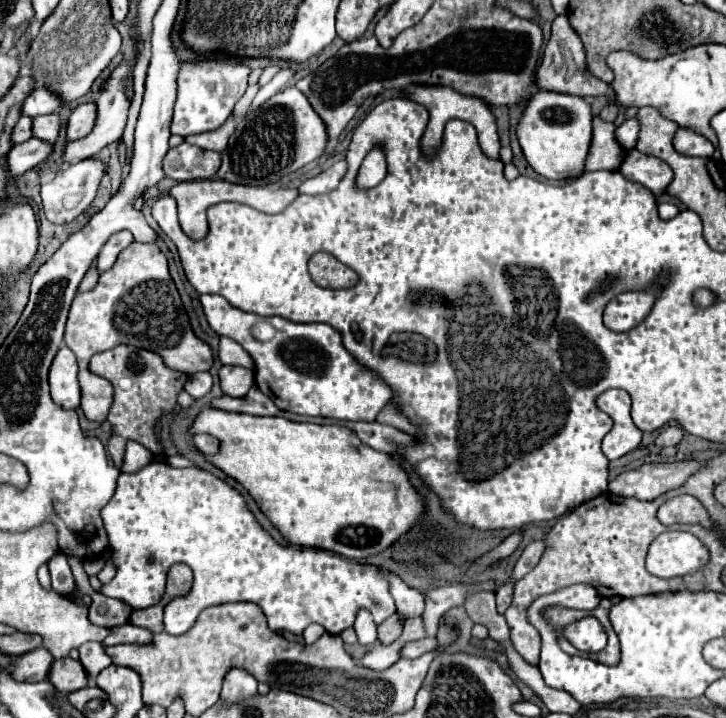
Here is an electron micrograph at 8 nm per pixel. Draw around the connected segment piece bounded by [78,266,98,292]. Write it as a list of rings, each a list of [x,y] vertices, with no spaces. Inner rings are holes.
[[[92,266],[92,268],[86,272],[86,276],[84,276],[78,292],[88,292],[88,290],[92,290],[92,288],[96,286],[96,282],[98,282],[98,272],[96,272],[96,268]]]

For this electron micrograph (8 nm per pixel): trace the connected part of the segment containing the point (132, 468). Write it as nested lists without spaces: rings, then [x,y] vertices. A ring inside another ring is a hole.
[[[128,440],[124,454],[124,462],[121,471],[125,473],[134,473],[136,470],[144,467],[144,464],[150,464],[154,454],[146,450],[144,446],[136,441]]]

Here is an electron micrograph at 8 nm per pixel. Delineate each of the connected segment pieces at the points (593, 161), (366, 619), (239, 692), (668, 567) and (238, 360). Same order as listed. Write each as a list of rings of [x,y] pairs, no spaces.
[[[594,116],[594,138],[586,160],[586,170],[618,170],[624,160],[624,148],[614,136],[616,126]]]
[[[362,609],[358,612],[353,628],[358,634],[360,644],[364,644],[364,646],[374,646],[376,644],[376,640],[378,640],[377,625],[368,610]]]
[[[232,668],[224,678],[224,688],[220,698],[226,702],[238,702],[238,700],[244,700],[246,696],[254,696],[256,686],[258,682],[248,670]]]
[[[667,531],[650,544],[646,569],[661,578],[684,576],[700,570],[706,558],[708,550],[698,538],[688,532]]]
[[[220,337],[218,357],[223,365],[238,365],[254,371],[254,360],[250,354],[228,337]]]

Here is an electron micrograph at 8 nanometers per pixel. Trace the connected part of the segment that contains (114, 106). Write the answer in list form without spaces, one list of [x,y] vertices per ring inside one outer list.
[[[134,44],[132,50],[128,54],[124,54],[122,62],[114,68],[114,72],[110,74],[110,78],[104,82],[104,88],[96,100],[98,104],[98,118],[96,118],[96,126],[92,130],[92,134],[88,134],[86,138],[80,138],[80,140],[74,140],[74,142],[68,142],[66,146],[66,152],[64,152],[64,162],[70,164],[70,162],[76,162],[80,158],[92,158],[96,156],[104,146],[112,144],[114,140],[122,138],[122,132],[124,132],[124,126],[126,126],[126,118],[128,118],[128,108],[130,108],[130,98],[126,96],[126,88],[128,88],[128,80],[130,80],[130,74],[140,58],[140,50],[142,50],[142,44]]]

